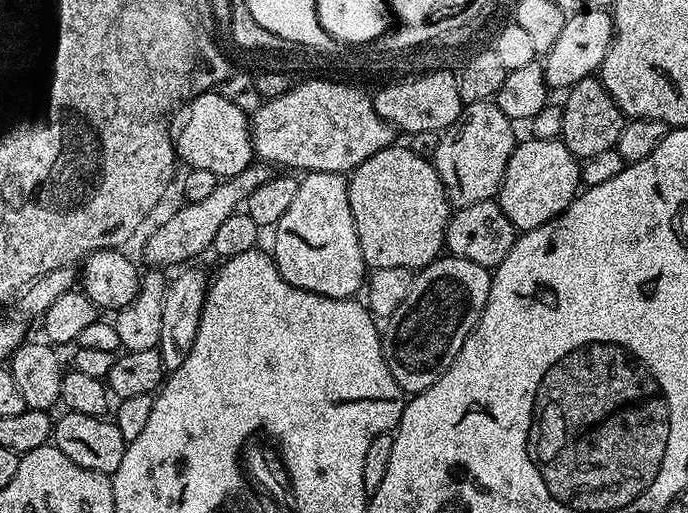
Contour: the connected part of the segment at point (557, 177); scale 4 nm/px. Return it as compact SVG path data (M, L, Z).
M521 139L510 154L506 174L500 183L498 203L521 233L534 230L555 216L561 216L581 191L580 164L563 139Z

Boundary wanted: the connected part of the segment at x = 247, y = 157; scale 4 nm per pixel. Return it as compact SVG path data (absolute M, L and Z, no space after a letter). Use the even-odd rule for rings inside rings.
M213 90L195 96L187 105L188 117L175 137L176 155L188 168L210 170L218 178L242 174L254 163L252 125L249 113L243 112L221 92Z

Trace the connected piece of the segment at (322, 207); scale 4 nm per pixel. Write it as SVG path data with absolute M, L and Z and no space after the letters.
M309 172L299 177L298 194L290 202L290 210L274 225L276 237L272 240L270 255L275 260L282 278L307 292L326 298L347 300L357 295L356 291L366 284L366 265L362 246L358 242L358 230L354 226L354 214L350 214L348 182L338 172Z

